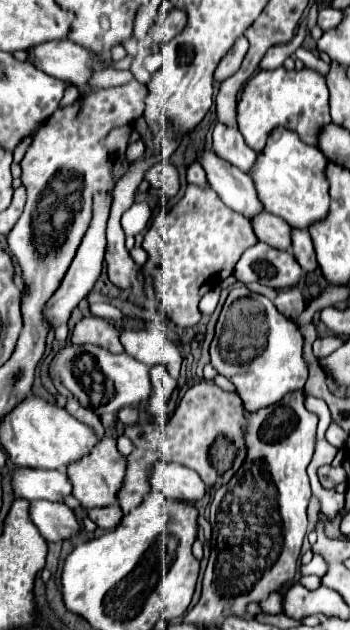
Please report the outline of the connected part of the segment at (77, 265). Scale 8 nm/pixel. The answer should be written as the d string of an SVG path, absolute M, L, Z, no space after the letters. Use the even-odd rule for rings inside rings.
M99 194L95 196L95 210L93 210L93 220L91 226L77 250L75 260L71 262L63 282L59 284L59 290L55 290L55 294L47 300L47 314L43 314L49 330L55 330L57 326L65 324L71 316L71 310L89 294L89 290L93 288L95 280L101 274L101 266L103 266L103 254L105 254L105 226L107 226L107 218L109 218L109 206L111 206L111 196L109 194Z

